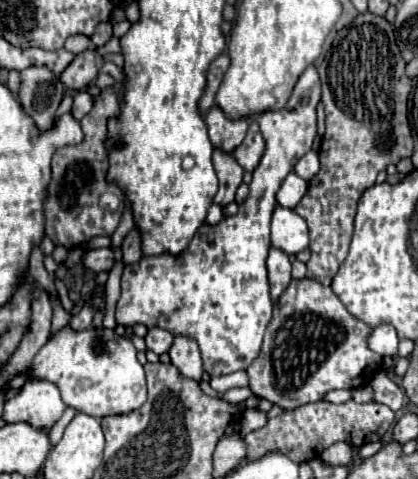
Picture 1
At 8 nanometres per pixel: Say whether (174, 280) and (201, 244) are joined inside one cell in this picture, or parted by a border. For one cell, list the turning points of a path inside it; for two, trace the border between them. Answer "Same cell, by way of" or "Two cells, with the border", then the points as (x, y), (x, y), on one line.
Same cell, by way of (190, 266)

